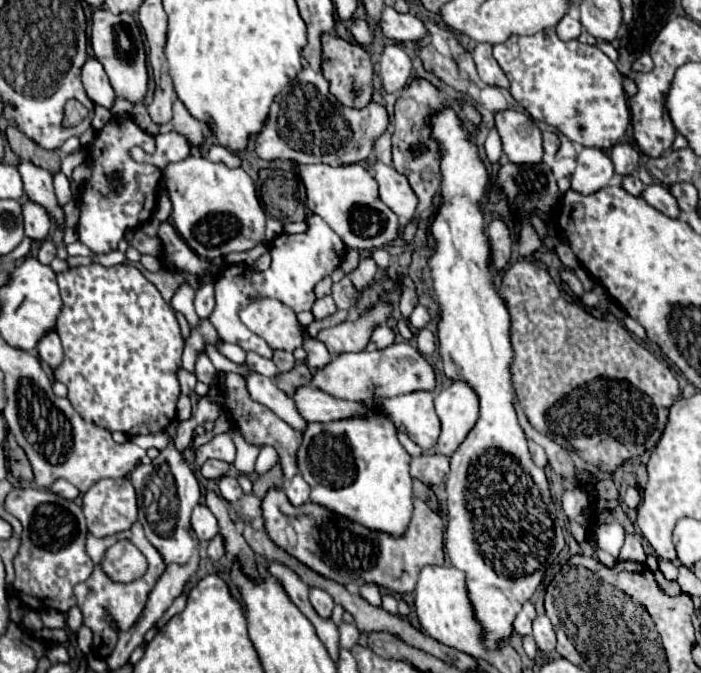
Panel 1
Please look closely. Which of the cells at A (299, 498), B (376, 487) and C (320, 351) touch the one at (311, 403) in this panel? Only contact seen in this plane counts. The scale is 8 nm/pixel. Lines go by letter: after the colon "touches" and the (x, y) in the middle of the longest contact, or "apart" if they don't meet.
A: apart
B: touches (342, 418)
C: apart

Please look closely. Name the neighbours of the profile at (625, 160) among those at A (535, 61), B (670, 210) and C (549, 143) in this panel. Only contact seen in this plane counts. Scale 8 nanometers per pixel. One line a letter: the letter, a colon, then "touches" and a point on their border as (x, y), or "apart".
A: touches (617, 143)
B: apart
C: apart

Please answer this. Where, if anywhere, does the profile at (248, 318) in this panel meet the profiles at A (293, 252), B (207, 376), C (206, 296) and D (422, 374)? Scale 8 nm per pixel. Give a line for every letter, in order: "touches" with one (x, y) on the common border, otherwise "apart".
A: touches (262, 298)
B: apart
C: apart
D: apart

